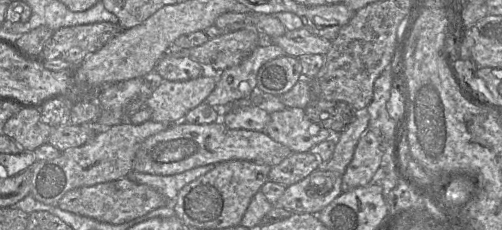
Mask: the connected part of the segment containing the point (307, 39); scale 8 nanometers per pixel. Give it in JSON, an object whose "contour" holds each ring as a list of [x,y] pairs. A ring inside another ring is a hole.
{"contour":[[[306,27],[293,31],[287,31],[284,35],[270,39],[281,47],[286,55],[301,58],[304,55],[326,55],[332,45],[332,41],[311,33]]]}

